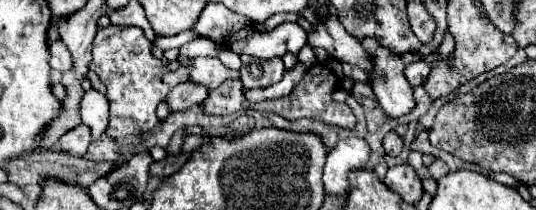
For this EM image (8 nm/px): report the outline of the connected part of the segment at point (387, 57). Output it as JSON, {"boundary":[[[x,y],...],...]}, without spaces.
{"boundary":[[[360,39],[364,51],[370,55],[372,69],[368,73],[368,83],[380,107],[390,117],[402,117],[414,107],[412,85],[404,79],[404,61],[400,55],[380,47],[376,39]]]}

